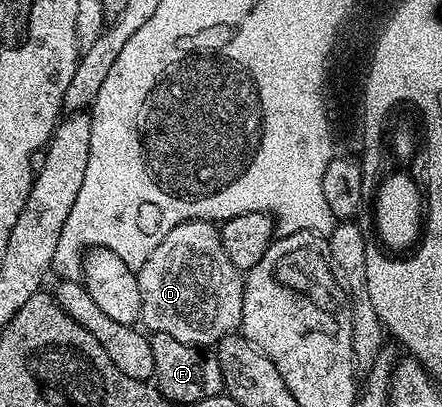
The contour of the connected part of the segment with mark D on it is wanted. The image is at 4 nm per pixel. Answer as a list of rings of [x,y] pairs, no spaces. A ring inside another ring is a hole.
[[[212,221],[179,223],[136,270],[141,320],[150,334],[166,333],[179,343],[213,347],[241,327],[245,279],[227,259],[220,228]]]

